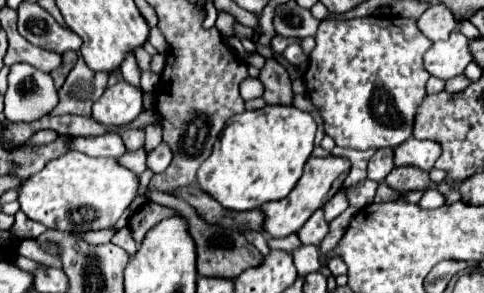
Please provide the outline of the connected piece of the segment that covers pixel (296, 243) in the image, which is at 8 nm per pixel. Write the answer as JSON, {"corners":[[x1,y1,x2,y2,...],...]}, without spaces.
{"corners":[[296,233,291,234,285,238,275,239,270,238,268,239,268,246,271,250,286,250,288,252,292,251,295,248,298,248,302,245,298,235]]}

